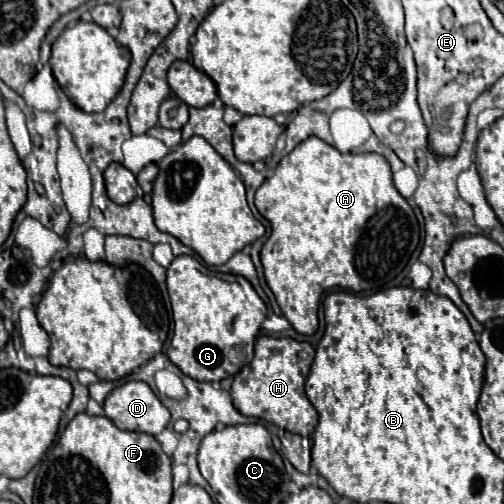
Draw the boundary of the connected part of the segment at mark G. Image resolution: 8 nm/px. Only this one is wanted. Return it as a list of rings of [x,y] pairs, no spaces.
[[[190,255],[176,257],[168,267],[168,295],[174,317],[174,337],[168,347],[168,359],[196,381],[218,383],[236,375],[242,365],[230,361],[230,349],[242,345],[246,363],[252,359],[254,343],[266,317],[266,305],[248,279],[232,273],[210,271]]]

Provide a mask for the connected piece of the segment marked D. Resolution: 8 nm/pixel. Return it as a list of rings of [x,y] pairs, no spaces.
[[[126,381],[110,391],[104,401],[104,413],[116,427],[148,435],[158,435],[170,421],[170,411],[144,381]]]

